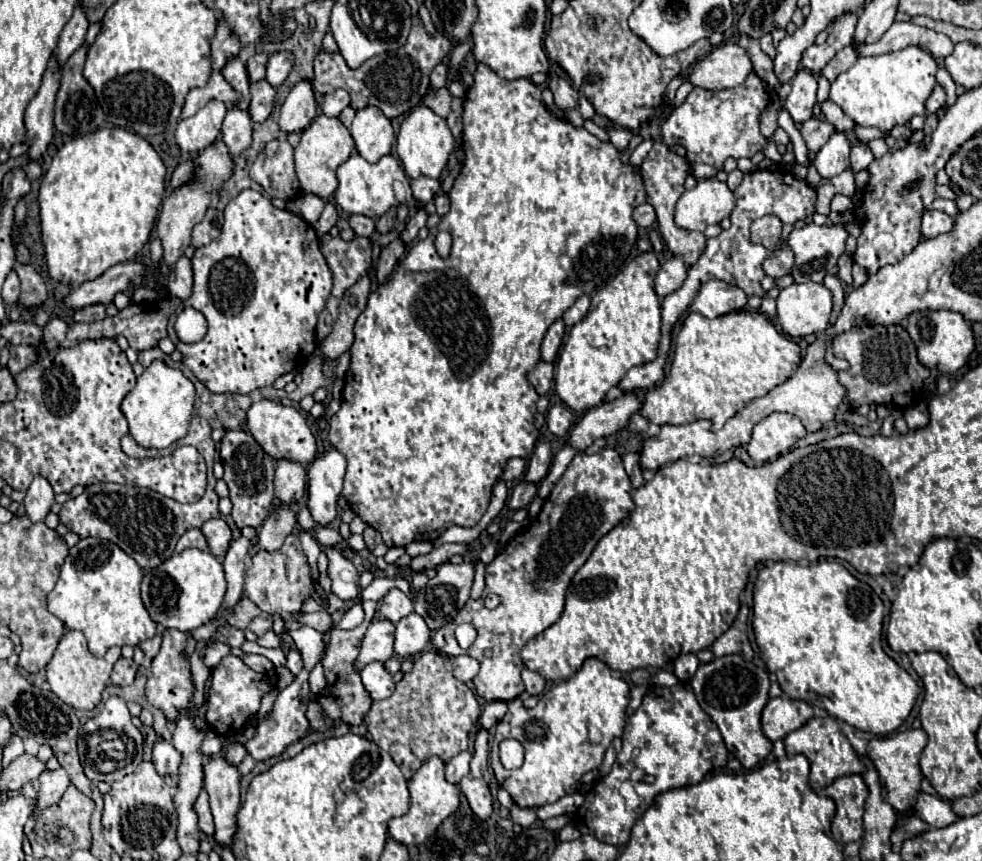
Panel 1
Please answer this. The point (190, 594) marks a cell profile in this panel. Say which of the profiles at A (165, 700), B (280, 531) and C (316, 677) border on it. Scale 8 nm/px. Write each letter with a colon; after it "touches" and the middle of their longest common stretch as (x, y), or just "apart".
A: touches (176, 629)
B: apart
C: apart

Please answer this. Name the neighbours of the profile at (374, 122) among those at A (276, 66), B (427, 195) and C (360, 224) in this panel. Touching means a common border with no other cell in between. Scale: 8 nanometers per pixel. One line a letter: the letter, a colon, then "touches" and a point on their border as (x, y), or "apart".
A: apart
B: apart
C: apart

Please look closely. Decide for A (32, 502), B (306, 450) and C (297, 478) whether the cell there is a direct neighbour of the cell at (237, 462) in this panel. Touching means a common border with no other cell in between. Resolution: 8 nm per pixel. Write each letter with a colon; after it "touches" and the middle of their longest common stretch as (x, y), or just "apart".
A: apart
B: touches (259, 444)
C: touches (273, 480)

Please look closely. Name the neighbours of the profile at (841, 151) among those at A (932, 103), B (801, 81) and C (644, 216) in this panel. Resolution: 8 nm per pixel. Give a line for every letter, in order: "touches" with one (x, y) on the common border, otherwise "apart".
A: apart
B: apart
C: apart

